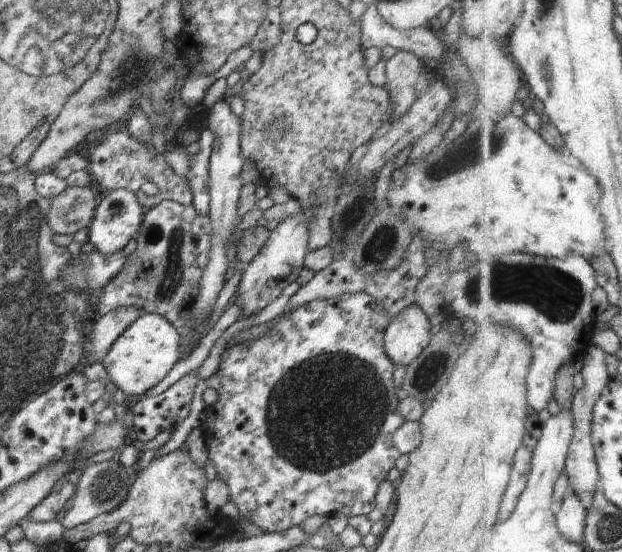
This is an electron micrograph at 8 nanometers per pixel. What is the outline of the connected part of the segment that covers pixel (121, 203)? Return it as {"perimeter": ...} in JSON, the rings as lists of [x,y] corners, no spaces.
{"perimeter":[[[128,190],[111,191],[96,208],[87,230],[87,247],[104,255],[121,252],[132,238],[137,237],[145,212]]]}

